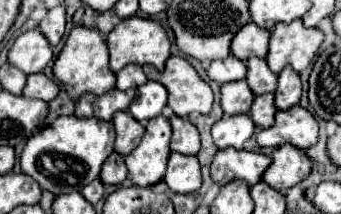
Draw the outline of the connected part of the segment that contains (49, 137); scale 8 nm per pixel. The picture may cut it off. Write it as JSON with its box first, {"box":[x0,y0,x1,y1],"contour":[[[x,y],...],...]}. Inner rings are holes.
{"box":[21,115,115,195],"contour":[[[75,115],[57,117],[51,125],[35,133],[21,151],[21,171],[33,177],[41,189],[51,191],[53,195],[81,191],[85,183],[91,183],[99,177],[103,161],[113,153],[115,131],[111,121],[101,119],[79,119]]]}

